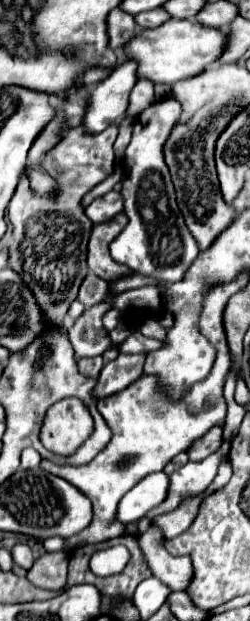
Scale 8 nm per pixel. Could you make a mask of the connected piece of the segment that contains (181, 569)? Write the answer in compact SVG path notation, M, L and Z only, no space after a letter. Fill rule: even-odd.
M150 524L146 534L140 536L142 552L154 572L156 578L160 578L164 584L168 584L174 592L186 590L190 580L194 578L194 566L190 558L178 558L172 556L164 548L164 534L158 524Z

